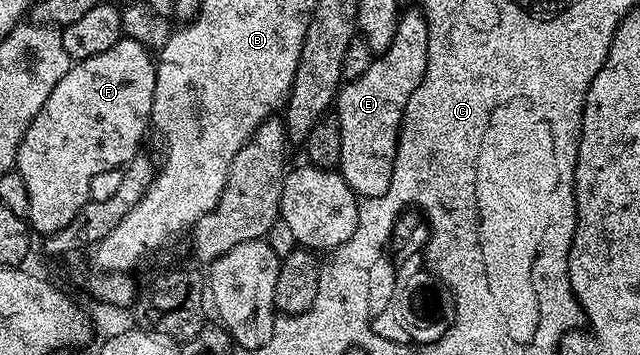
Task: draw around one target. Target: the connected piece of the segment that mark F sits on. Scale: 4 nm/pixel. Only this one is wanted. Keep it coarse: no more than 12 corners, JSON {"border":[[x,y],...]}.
{"border":[[124,36],[75,61],[24,134],[28,222],[45,236],[125,167],[158,68]]}

